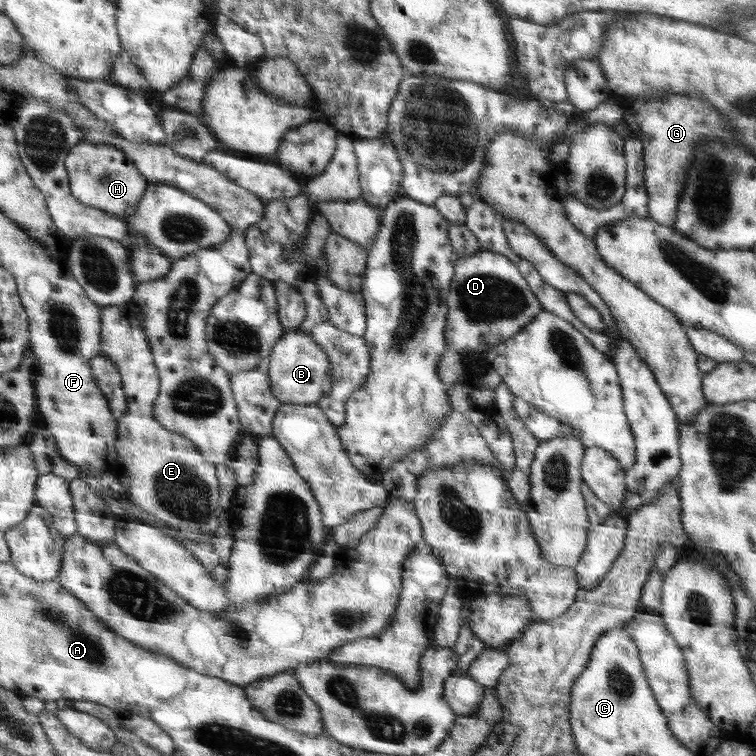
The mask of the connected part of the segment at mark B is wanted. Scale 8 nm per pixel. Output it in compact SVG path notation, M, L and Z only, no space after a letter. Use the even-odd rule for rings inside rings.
M304 331L285 332L264 365L267 366L271 378L270 390L280 399L281 404L314 405L332 390L333 372L330 368L330 358L320 343Z

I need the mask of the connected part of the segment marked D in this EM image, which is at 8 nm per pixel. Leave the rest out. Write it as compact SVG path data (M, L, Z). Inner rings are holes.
M482 250L469 258L456 260L454 266L444 328L447 350L456 353L477 351L483 355L493 346L514 337L544 310L543 304L517 270L513 259L505 255Z

